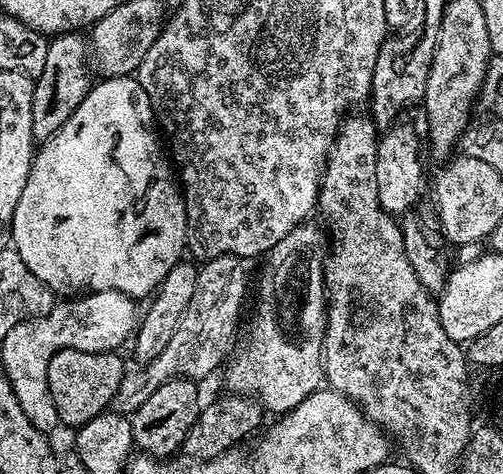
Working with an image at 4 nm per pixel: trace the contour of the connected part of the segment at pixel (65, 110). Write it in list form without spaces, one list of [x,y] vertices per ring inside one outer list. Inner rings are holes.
[[[79,31],[73,33],[60,33],[52,36],[50,40],[48,40],[47,50],[45,51],[45,67],[41,71],[41,75],[34,78],[34,83],[33,139],[36,143],[42,143],[49,140],[53,135],[57,135],[57,131],[61,131],[61,127],[65,127],[69,115],[73,115],[73,111],[77,111],[77,107],[81,107],[85,95],[92,87],[93,70],[89,64],[88,38]]]

